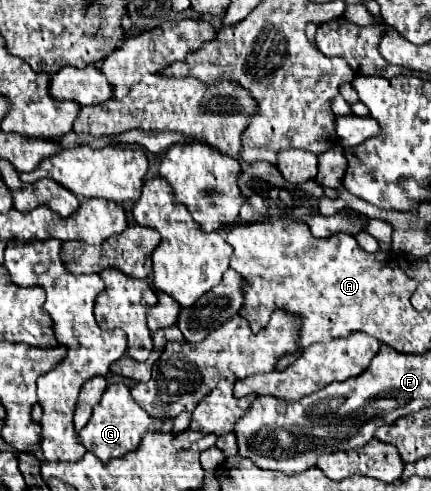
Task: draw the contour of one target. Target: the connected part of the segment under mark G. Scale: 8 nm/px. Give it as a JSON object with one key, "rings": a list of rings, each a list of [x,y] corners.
{"rings":[[[112,384],[106,388],[102,400],[94,406],[92,418],[88,420],[88,424],[80,430],[80,442],[84,442],[84,446],[96,454],[104,464],[108,464],[112,458],[124,456],[132,450],[136,450],[140,446],[140,440],[146,432],[154,432],[154,430],[164,430],[164,432],[172,432],[174,436],[178,436],[180,432],[184,432],[190,426],[192,420],[192,412],[182,412],[176,418],[154,418],[148,412],[144,412],[144,408],[140,408],[136,404],[136,400],[130,394],[130,388],[126,384]]]}

